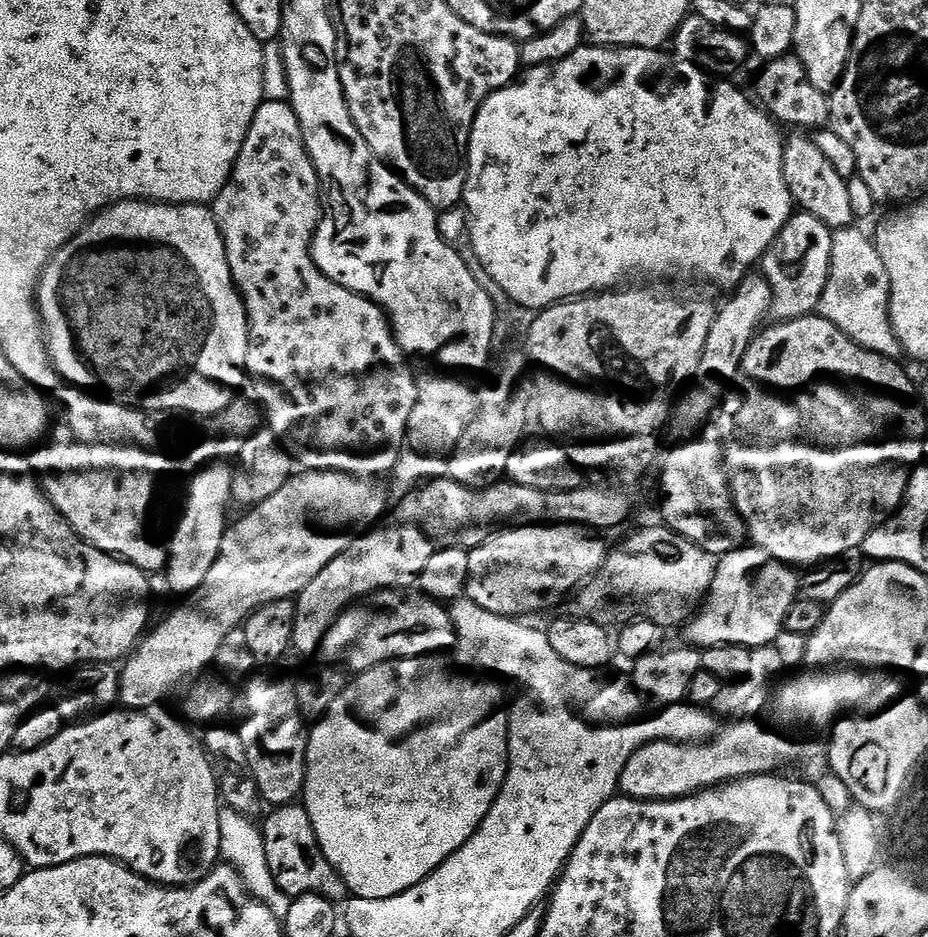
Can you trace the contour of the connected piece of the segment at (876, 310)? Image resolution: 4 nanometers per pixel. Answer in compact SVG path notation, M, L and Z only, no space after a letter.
M856 226L835 229L832 234L832 265L826 290L820 299L819 315L834 326L838 326L838 330L842 330L842 334L849 336L858 346L883 356L896 358L901 355L902 349L892 329L889 306L890 282L886 274L886 266L882 266L882 258L878 258L878 250L870 239L869 233L867 236L866 233L859 232Z

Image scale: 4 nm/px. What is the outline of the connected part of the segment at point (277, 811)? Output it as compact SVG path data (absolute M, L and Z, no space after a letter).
M303 803L281 804L269 812L272 813L265 818L264 824L262 823L262 831L266 862L270 862L270 874L274 874L278 890L282 890L290 898L314 894L325 896L333 902L343 901L349 895L349 890L342 877L334 870L334 866L330 866L326 854L322 854L322 846L318 846L310 814L304 809Z

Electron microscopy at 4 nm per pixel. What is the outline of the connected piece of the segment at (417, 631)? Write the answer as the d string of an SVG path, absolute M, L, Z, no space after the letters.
M389 590L375 593L363 602L357 602L342 613L328 627L328 633L320 639L319 659L325 665L339 666L352 674L359 674L387 660L407 660L410 656L431 656L443 653L443 648L457 647L456 631L448 608L432 600L419 590Z

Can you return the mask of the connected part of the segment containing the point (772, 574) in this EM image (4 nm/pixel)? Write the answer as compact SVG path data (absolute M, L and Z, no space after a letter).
M755 546L737 548L734 552L727 552L719 557L716 565L716 578L708 598L704 601L698 615L689 619L683 629L684 636L689 645L698 649L713 648L719 644L737 644L743 648L767 648L777 643L780 632L785 631L786 614L790 614L790 606L801 595L802 580L795 576L793 569L775 560L766 550Z

